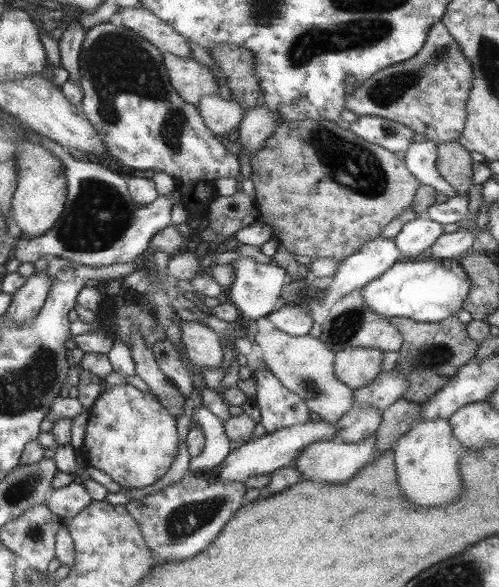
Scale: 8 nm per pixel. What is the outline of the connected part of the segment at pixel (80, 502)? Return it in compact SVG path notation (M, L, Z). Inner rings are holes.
M72 481L63 487L52 488L47 493L44 503L54 514L57 514L57 517L67 521L75 517L91 501L83 485Z

